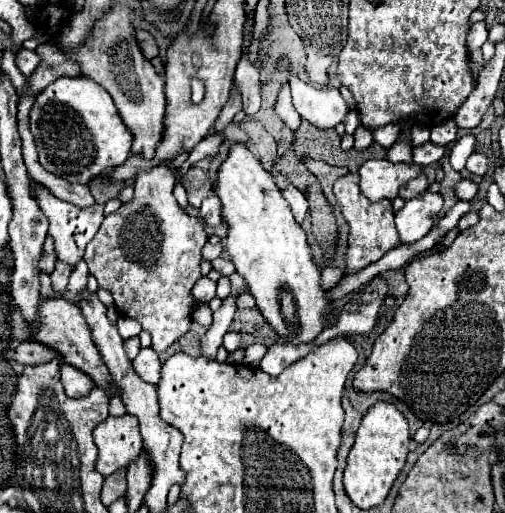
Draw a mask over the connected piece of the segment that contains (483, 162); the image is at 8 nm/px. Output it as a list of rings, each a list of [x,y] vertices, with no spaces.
[[[474,151],[472,156],[468,158],[468,162],[466,162],[466,170],[470,170],[472,174],[478,174],[478,176],[486,174],[486,166],[488,166],[488,160],[481,152]]]

